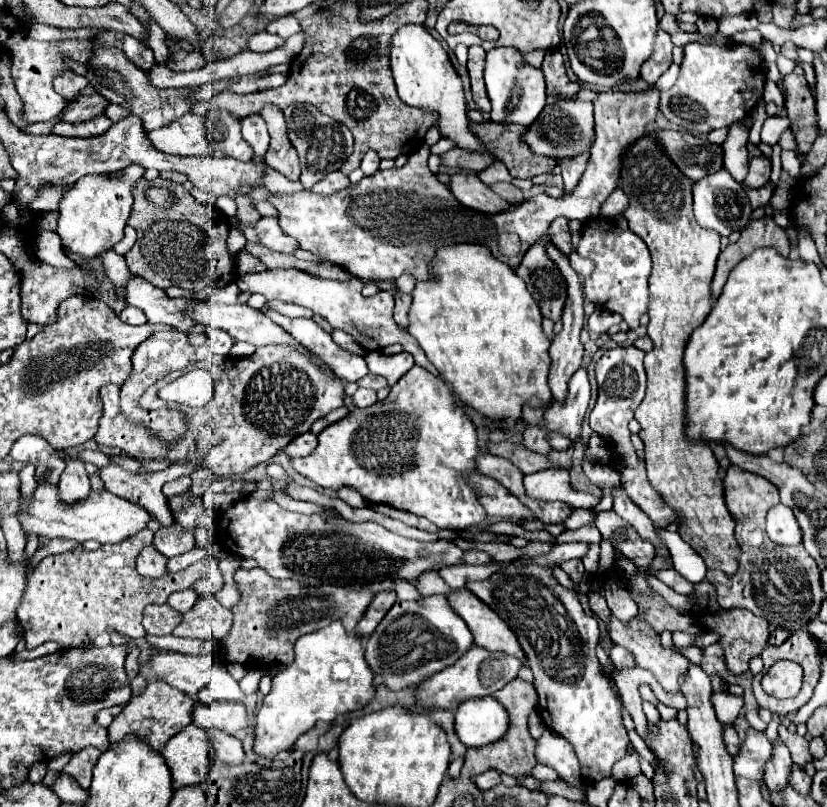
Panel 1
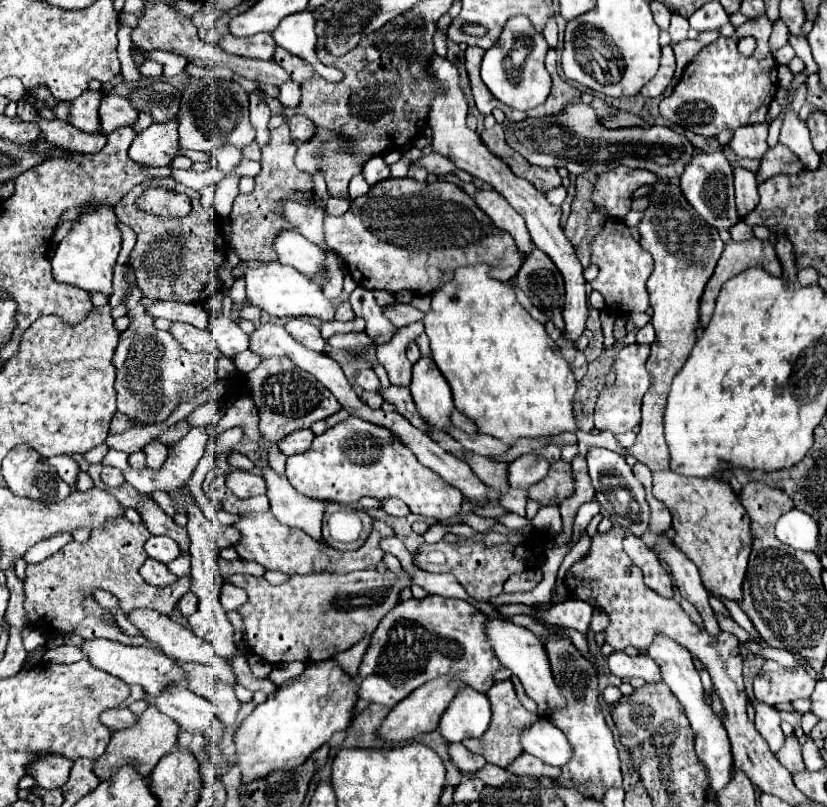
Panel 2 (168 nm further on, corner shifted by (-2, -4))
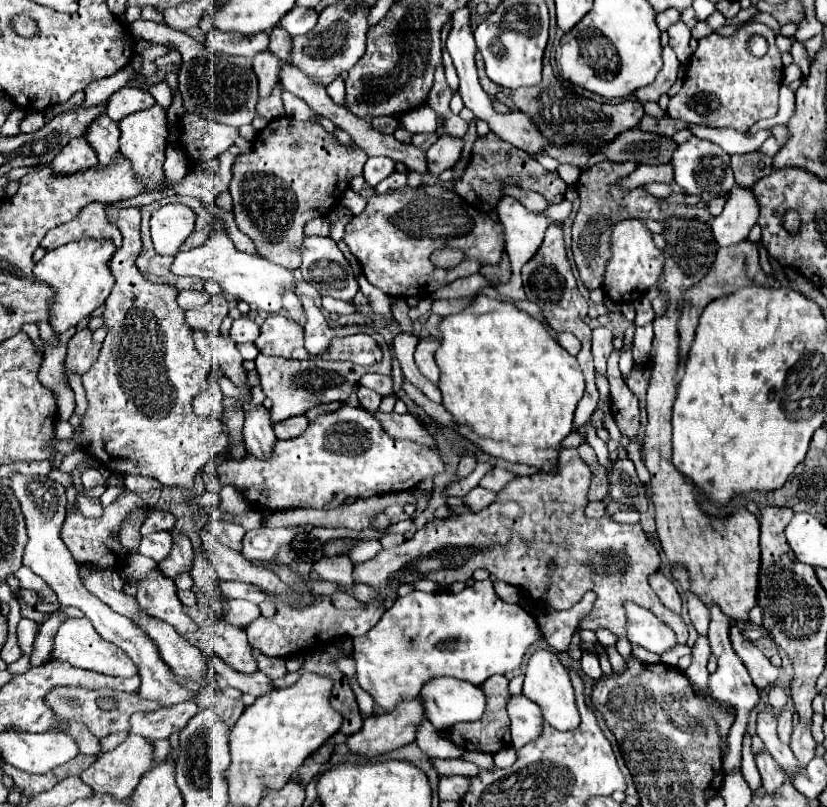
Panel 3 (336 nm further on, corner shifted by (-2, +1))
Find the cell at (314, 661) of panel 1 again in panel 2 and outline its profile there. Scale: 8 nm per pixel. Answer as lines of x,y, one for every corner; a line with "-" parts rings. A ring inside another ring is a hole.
333,660
313,662
291,684
279,686
273,698
267,696
237,728
235,748
243,784
271,774
271,770
291,770
301,766
329,738
345,730
351,722
351,706
357,702
355,682

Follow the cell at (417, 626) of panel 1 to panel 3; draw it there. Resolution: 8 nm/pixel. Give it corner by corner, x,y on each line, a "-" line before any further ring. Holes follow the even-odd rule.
487,579
487,581
475,581
473,585
465,587
465,589
459,591
459,593
423,593
423,591
413,591
413,593
409,593
409,595
405,595
405,597
399,597
399,599
393,603
393,607
387,609
387,613
379,619
379,623
377,623
369,633
365,633
363,637
359,637
359,639
353,641
353,659
355,659
355,663
357,663
357,683
361,685
361,689
365,689
365,691
375,699
377,705
381,705
385,711
391,711
399,701
411,699
411,697
419,695
421,687
423,687
427,681
437,679
437,677
455,677
455,679
469,681
469,683
473,683
473,685
481,685
481,683
487,681
491,675
497,675
497,673
509,675
509,673
513,673
513,671
519,669
519,665
521,665
523,657
529,653
531,645
533,645
533,643
539,643
541,639
543,639
543,635
541,635
541,631
539,631
535,619
533,619
527,611
523,611
519,605
509,605
509,603
501,601
501,599
495,595
493,583
491,583
489,579

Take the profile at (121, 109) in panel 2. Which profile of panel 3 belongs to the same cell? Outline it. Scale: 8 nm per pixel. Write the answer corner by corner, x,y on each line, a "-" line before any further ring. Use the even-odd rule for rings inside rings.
127,85
127,87
123,87
123,89
119,89
117,93
111,95
111,99
107,103
107,115
115,123
119,123
127,115
137,113
137,111
143,111
143,109
149,109
153,105
155,105
153,95
149,95
143,89
137,89
137,87
129,87

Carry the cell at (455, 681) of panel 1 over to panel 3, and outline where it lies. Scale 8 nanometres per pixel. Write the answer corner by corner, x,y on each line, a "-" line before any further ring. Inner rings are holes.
417,695
417,697
409,699
409,701
401,701
393,711
387,711
387,713
377,715
377,717
375,715
365,717
361,731
351,735
347,739
347,745
349,745
351,751
361,753
361,755
369,755
369,757
393,751
397,747
403,747
403,745
415,741
417,729
419,729
423,719
425,719
425,707
423,707
423,699

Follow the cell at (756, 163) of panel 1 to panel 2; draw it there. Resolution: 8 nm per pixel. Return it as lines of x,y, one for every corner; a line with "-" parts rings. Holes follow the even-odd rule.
777,144
775,148
767,150
767,154
761,158
761,168
757,172
757,182
765,182
771,176
777,174
799,174
803,168
803,162
793,154
787,146

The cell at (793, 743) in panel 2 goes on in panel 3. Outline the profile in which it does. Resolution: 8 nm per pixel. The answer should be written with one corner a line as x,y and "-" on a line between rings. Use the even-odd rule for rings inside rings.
785,709
781,715
779,715
779,725
777,725
777,735
779,739
789,745
791,743
791,733
793,733
793,721
791,721
791,711

